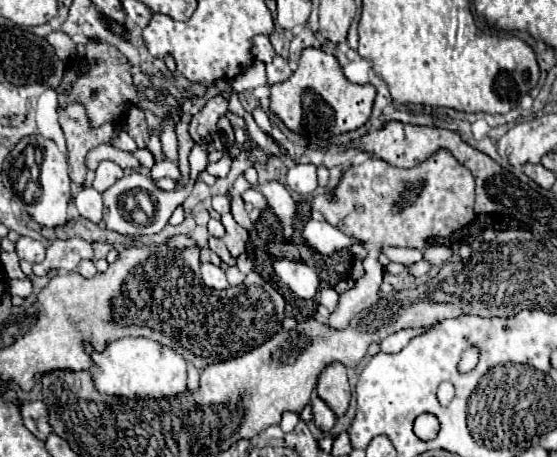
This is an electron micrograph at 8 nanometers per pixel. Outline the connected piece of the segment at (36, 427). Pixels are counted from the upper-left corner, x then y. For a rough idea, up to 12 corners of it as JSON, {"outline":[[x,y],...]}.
{"outline":[[42,401],[20,407],[26,429],[40,441],[52,433]]}

